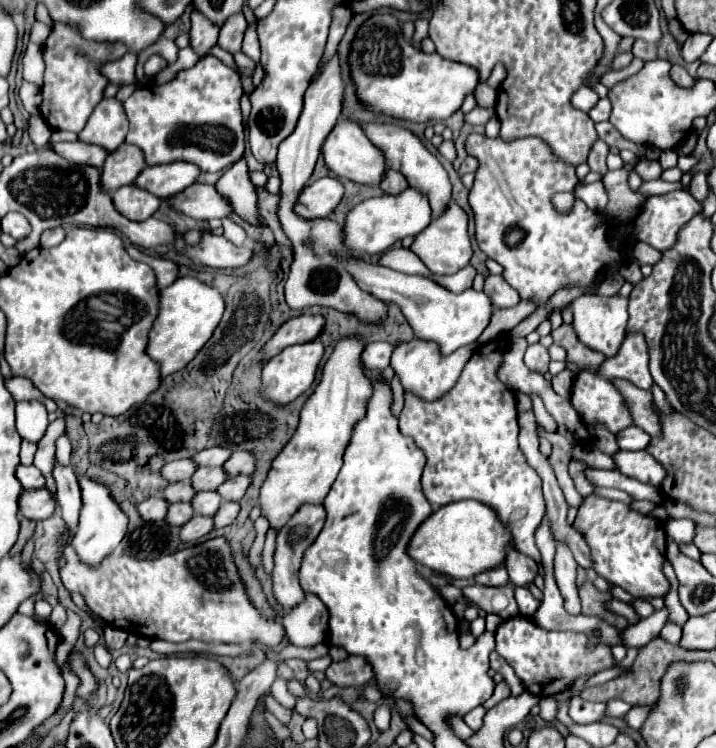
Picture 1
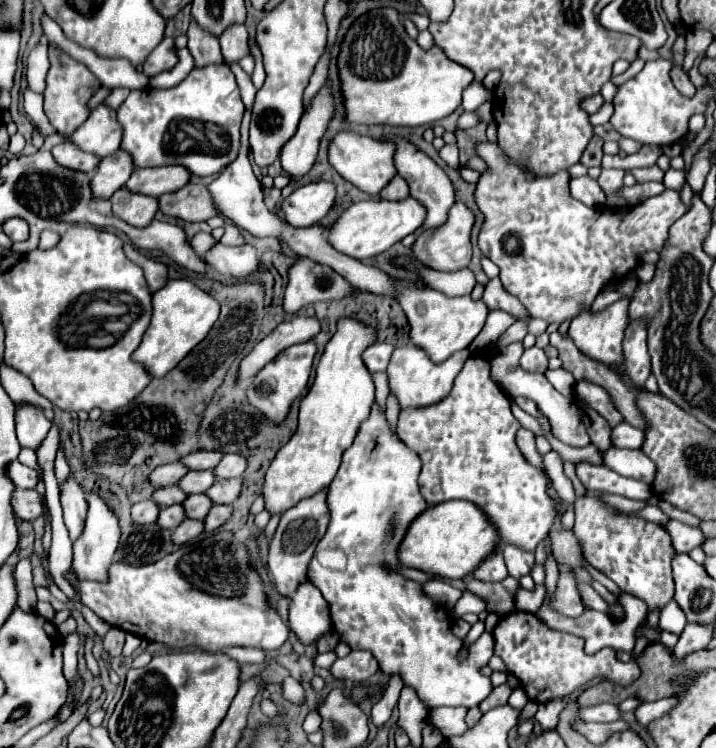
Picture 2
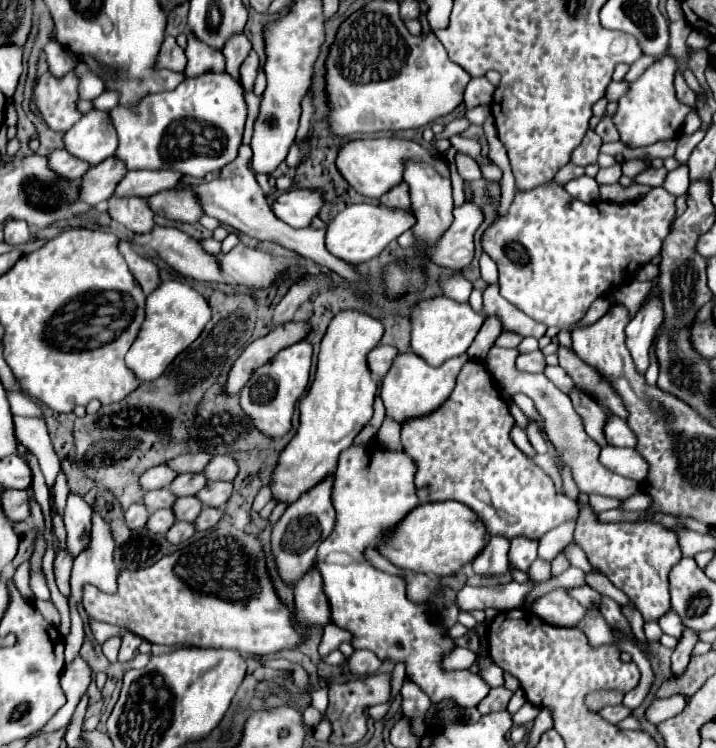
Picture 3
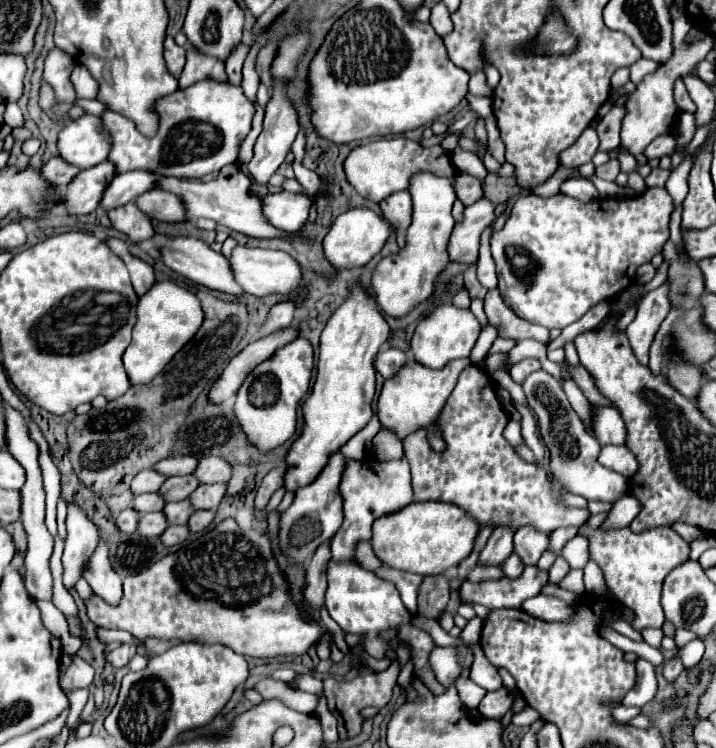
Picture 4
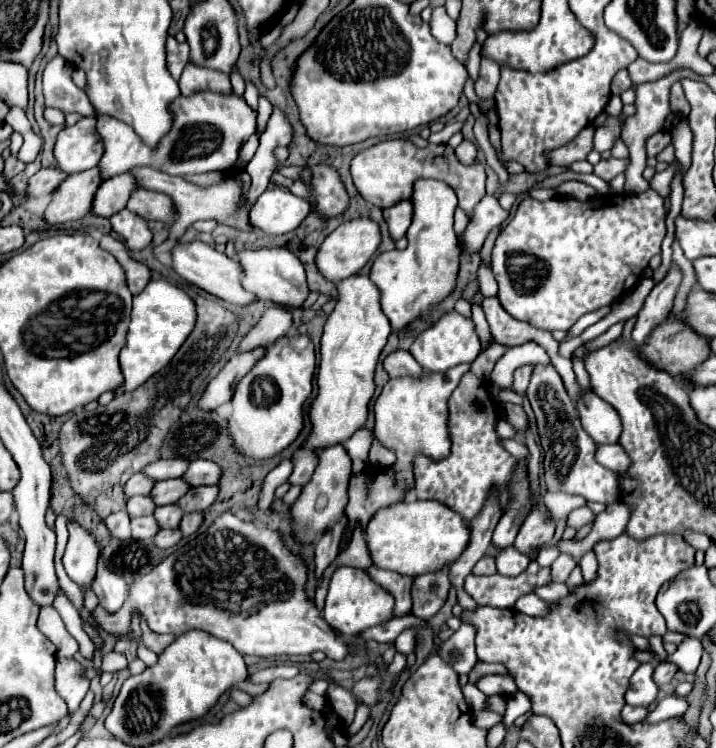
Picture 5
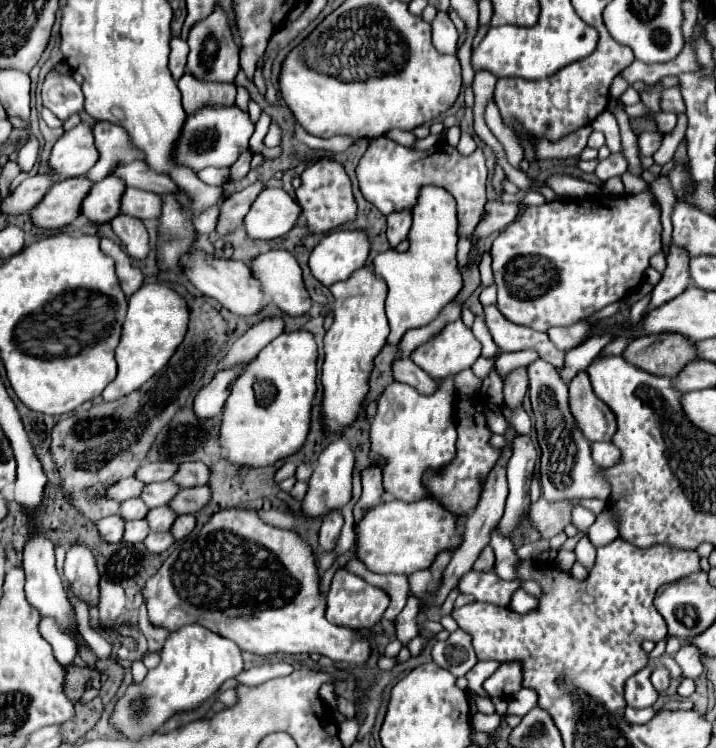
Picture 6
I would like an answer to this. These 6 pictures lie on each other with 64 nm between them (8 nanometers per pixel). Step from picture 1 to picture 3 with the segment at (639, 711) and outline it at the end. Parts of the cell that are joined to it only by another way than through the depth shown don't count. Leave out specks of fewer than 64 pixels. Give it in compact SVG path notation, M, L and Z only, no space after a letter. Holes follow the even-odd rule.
M672 696L672 698L654 700L654 702L646 708L646 720L652 722L652 724L660 724L660 722L676 716L678 712L682 712L684 706L686 706L684 696Z

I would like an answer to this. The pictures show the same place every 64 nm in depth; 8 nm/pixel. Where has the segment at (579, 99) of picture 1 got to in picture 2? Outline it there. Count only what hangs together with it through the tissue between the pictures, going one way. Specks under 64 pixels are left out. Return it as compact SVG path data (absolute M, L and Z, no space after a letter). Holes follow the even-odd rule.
M594 94L594 96L586 96L582 102L580 102L580 108L584 108L588 114L594 114L600 106L602 106L602 96L600 94Z

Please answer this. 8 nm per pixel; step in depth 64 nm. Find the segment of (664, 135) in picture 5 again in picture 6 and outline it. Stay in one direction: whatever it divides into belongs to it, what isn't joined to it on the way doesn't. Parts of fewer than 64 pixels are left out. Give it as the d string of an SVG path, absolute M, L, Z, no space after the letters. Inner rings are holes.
M644 132L644 134L640 134L638 146L640 146L640 152L642 152L642 156L644 156L644 166L650 164L652 154L660 148L662 136L664 136L662 132ZM646 162L648 162L648 164L646 164Z

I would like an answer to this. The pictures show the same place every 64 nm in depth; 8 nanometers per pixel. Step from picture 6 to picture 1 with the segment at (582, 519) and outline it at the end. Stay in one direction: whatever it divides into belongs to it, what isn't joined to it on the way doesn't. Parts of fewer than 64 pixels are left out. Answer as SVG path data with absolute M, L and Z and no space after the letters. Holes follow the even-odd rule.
M506 334L482 344L468 360L456 386L434 402L404 392L400 430L412 436L428 458L422 474L422 490L434 510L464 498L480 500L492 506L500 520L508 524L516 550L542 564L542 556L534 544L534 532L546 516L542 480L518 448L516 396L498 378L508 344Z

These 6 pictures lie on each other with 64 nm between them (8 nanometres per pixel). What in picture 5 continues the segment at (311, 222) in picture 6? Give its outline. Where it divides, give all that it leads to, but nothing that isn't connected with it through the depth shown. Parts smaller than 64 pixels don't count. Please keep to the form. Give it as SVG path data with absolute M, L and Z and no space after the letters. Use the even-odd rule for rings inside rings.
M314 166L312 174L314 174L312 190L304 186L302 180L294 180L294 184L290 186L290 192L304 196L306 200L314 196L318 204L316 210L322 212L326 218L342 214L348 208L348 194L344 190L344 184L338 172L332 166Z

